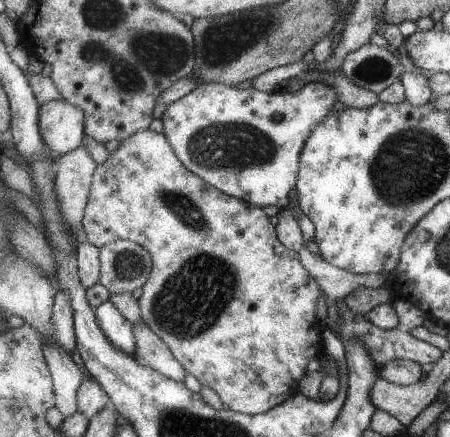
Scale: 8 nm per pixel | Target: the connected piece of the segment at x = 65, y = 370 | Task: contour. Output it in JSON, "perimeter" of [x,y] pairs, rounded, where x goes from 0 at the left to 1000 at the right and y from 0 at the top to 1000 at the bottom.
{"perimeter":[[[144,801],[107,805],[100,819],[124,888],[124,934],[144,954],[162,952],[173,941],[171,906],[189,858]]]}

